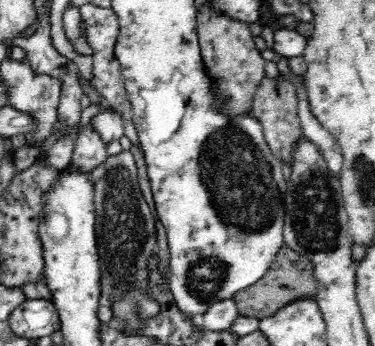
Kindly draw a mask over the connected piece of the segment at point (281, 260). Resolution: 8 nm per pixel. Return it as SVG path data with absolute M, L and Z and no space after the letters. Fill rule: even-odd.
M284 245L278 252L275 263L266 275L254 285L246 288L234 297L240 316L270 317L283 306L289 305L296 297L315 297L316 284L313 276L313 264L306 258Z

